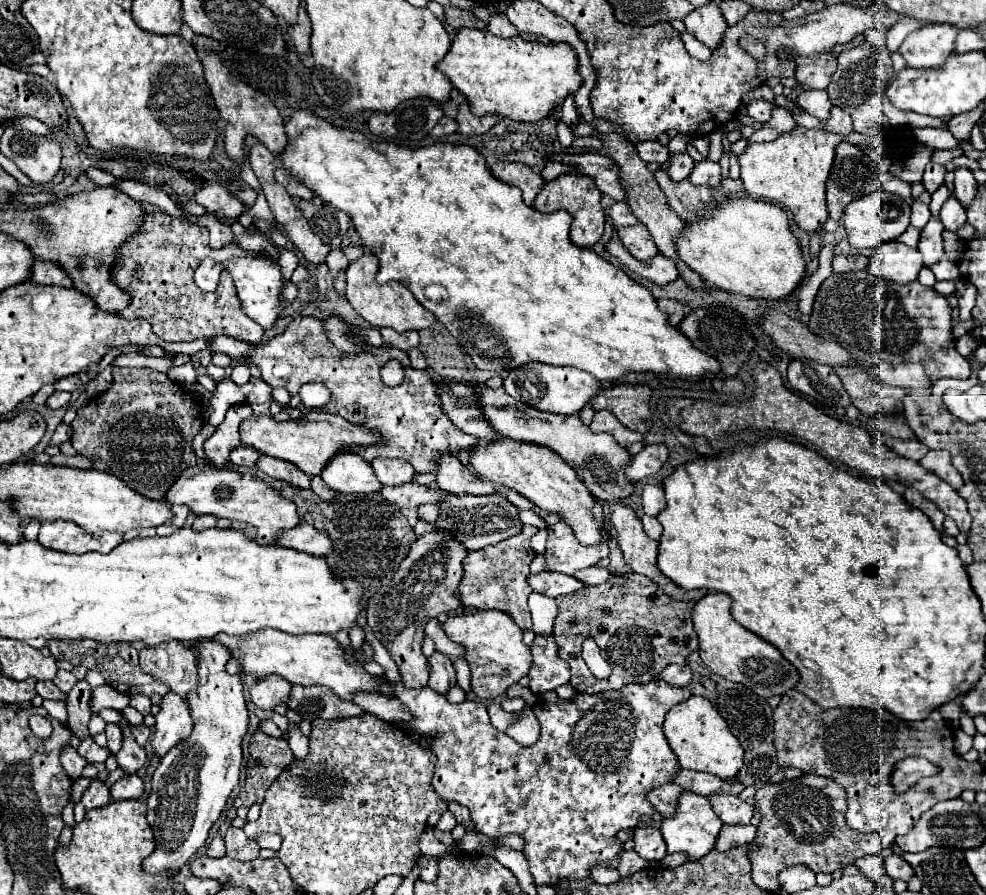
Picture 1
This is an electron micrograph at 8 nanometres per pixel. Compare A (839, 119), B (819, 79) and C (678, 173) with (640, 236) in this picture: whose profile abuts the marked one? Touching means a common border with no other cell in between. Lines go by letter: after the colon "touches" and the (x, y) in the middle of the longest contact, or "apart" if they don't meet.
A: apart
B: apart
C: apart

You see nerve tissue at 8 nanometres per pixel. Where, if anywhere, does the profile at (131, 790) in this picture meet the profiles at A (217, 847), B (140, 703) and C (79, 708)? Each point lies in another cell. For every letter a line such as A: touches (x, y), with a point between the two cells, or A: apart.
A: apart
B: apart
C: apart

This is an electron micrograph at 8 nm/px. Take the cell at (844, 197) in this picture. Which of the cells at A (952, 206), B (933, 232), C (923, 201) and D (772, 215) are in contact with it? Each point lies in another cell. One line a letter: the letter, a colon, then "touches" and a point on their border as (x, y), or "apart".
A: apart
B: apart
C: apart
D: apart

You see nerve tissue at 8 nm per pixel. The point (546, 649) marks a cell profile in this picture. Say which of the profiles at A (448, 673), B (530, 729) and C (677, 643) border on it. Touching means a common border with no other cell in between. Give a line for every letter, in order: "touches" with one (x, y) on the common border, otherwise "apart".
A: apart
B: apart
C: touches (562, 658)

